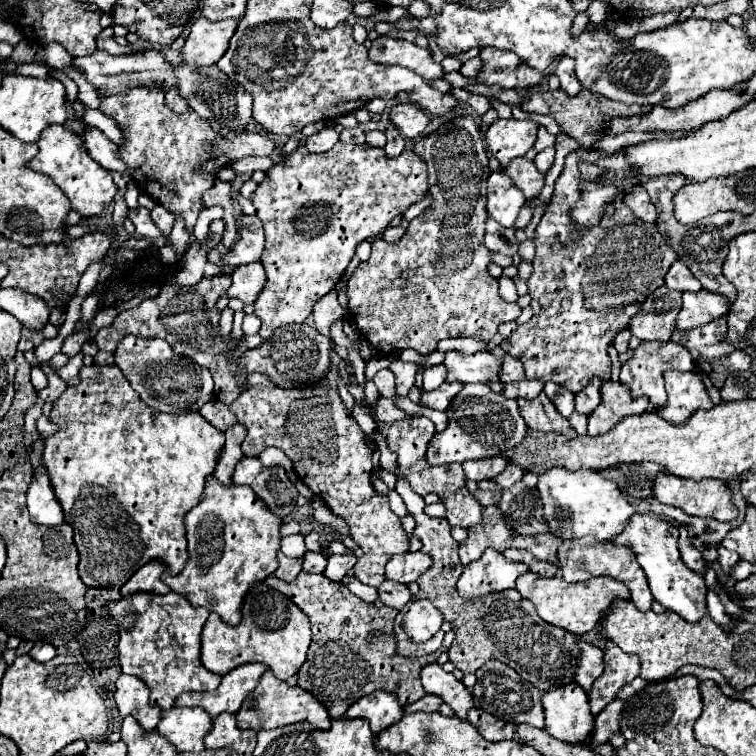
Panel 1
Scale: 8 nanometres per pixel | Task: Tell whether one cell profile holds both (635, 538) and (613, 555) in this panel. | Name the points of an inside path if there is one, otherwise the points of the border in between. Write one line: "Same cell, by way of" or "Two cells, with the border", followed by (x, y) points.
Two cells, with the border (611, 542), (618, 546), (630, 546), (634, 550), (638, 564), (642, 566), (643, 573), (646, 575), (654, 600)

